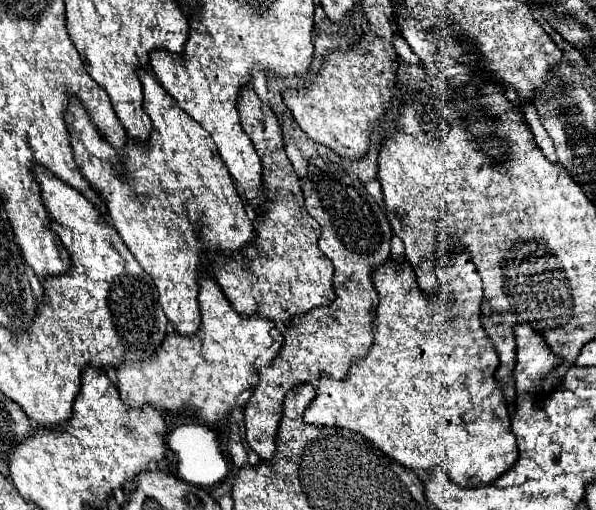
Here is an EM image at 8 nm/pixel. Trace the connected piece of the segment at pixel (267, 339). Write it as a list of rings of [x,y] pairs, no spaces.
[[[203,273],[197,281],[201,309],[197,333],[181,335],[169,331],[147,361],[117,365],[115,373],[117,389],[129,405],[141,407],[143,403],[149,403],[161,411],[183,409],[187,405],[203,423],[213,425],[223,421],[235,407],[245,407],[257,381],[257,369],[271,365],[281,349],[283,335],[273,321],[263,315],[241,317],[241,313],[231,307],[213,275]]]

